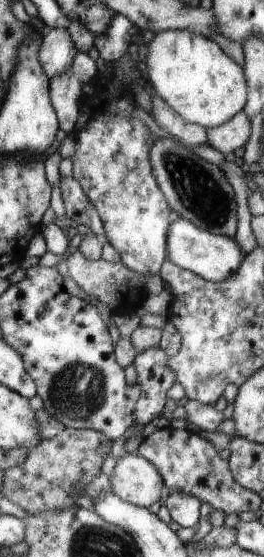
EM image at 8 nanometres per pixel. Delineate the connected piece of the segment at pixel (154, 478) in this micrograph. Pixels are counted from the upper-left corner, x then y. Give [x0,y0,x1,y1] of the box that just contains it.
[109,453,169,508]

